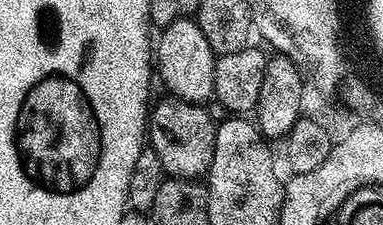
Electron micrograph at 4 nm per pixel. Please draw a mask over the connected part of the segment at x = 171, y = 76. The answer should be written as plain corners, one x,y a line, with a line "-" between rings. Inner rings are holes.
183,17
159,30
158,40
154,45
154,69
164,80
169,94
184,101
204,103
213,96
214,67
217,55
206,41
199,23
192,17
-
160,33
160,37
159,37

